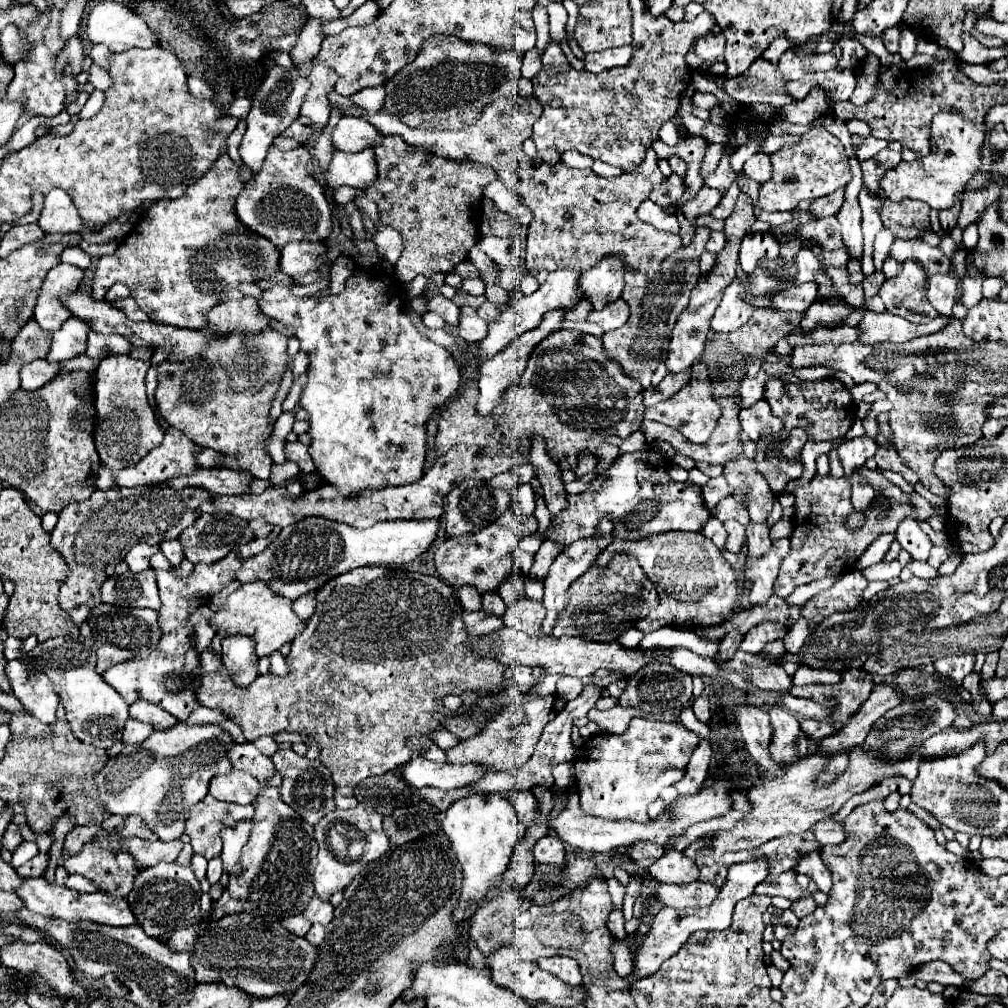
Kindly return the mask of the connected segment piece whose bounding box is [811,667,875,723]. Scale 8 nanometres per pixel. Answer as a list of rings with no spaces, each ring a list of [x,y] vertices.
[[[841,669],[841,681],[835,685],[815,685],[813,701],[837,701],[837,709],[829,713],[829,719],[833,723],[847,723],[853,713],[869,699],[869,693],[873,691],[875,683],[871,675],[865,669]]]

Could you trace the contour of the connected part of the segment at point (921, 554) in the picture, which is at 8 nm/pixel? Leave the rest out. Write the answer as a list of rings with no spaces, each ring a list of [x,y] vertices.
[[[911,517],[901,519],[901,523],[899,523],[897,531],[895,531],[895,537],[897,537],[897,541],[901,543],[901,547],[911,553],[913,559],[917,559],[917,561],[927,561],[933,543],[931,543],[931,539],[919,529],[919,525],[917,525],[915,519],[911,519]]]

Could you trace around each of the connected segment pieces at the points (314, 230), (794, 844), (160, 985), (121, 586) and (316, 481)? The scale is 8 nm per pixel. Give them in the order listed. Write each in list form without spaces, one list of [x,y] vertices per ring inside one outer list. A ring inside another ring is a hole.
[[[271,145],[265,163],[257,175],[253,175],[243,193],[237,197],[237,219],[251,231],[269,239],[275,247],[283,247],[289,241],[323,241],[331,233],[331,209],[319,183],[311,175],[311,155],[301,145],[291,151],[281,151]]]
[[[805,831],[801,835],[789,835],[789,837],[779,837],[779,839],[771,839],[763,845],[759,845],[757,849],[753,851],[743,851],[743,853],[735,853],[735,863],[737,861],[747,861],[751,859],[753,855],[769,855],[771,861],[769,861],[769,869],[771,873],[781,873],[781,871],[787,871],[795,865],[797,857],[801,853],[807,853],[807,851],[817,851],[819,845],[813,837],[811,831]]]
[[[29,909],[17,911],[19,923],[33,927],[49,937],[55,939],[63,949],[69,951],[75,967],[91,977],[103,977],[105,973],[119,971],[131,977],[153,1001],[159,1001],[161,1005],[181,1005],[193,997],[193,989],[197,985],[195,973],[189,961],[187,953],[173,953],[169,947],[145,935],[145,931],[139,925],[129,927],[111,927],[111,925],[99,925],[93,921],[61,921],[45,915],[37,915]]]
[[[145,569],[141,573],[123,573],[113,575],[101,585],[101,599],[111,605],[121,607],[149,607],[159,611],[159,591],[155,583],[153,569]]]
[[[301,473],[299,481],[303,485],[303,491],[313,491],[313,489],[325,485],[325,479],[319,473]]]

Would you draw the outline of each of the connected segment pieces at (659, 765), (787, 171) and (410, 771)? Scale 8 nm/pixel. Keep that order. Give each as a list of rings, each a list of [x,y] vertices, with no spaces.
[[[635,717],[621,735],[597,733],[575,753],[575,783],[581,791],[581,809],[587,815],[603,819],[629,819],[637,823],[651,821],[647,805],[659,793],[685,775],[685,767],[699,747],[699,735],[679,721],[659,721]]]
[[[813,127],[799,143],[785,145],[771,153],[773,177],[759,189],[759,207],[765,211],[793,211],[803,199],[817,199],[843,189],[851,181],[849,159],[843,143],[825,127]]]
[[[414,755],[409,765],[399,771],[399,777],[411,787],[439,787],[439,789],[455,789],[465,787],[483,777],[483,765],[449,765],[449,763],[433,763],[425,757]]]

